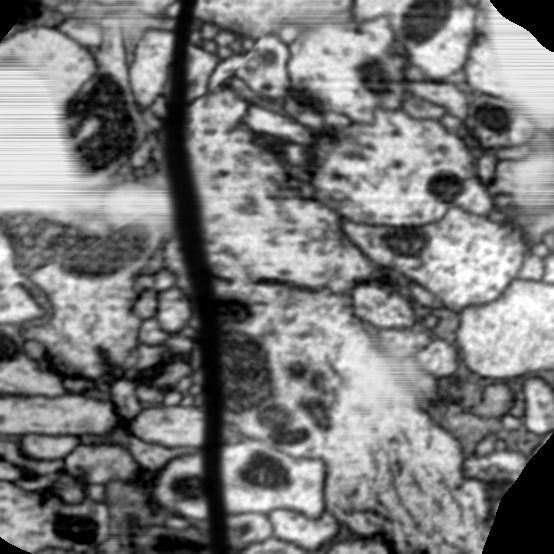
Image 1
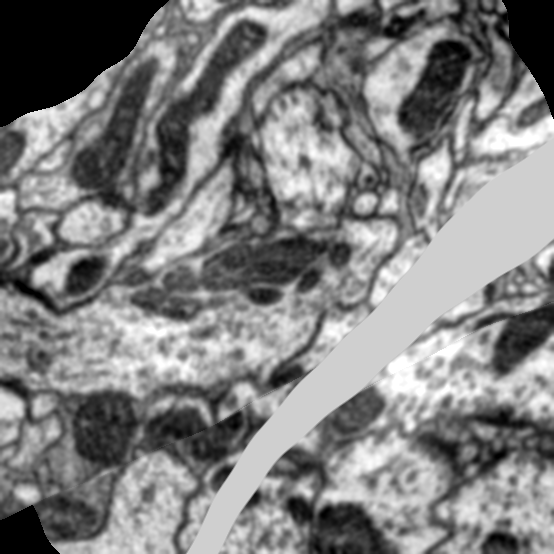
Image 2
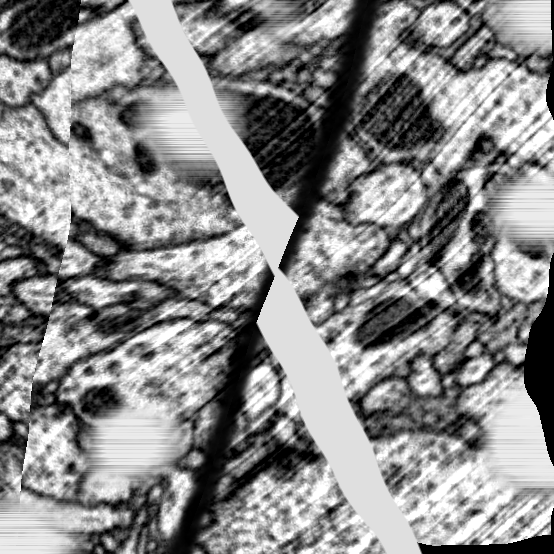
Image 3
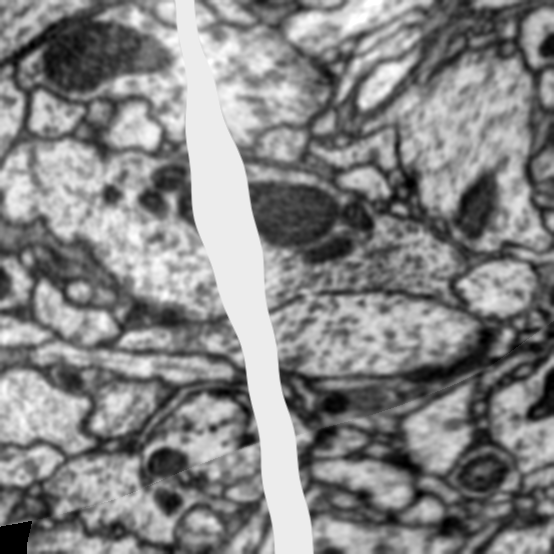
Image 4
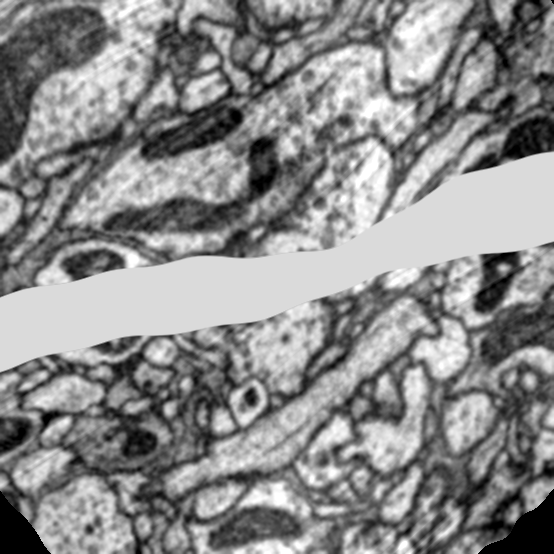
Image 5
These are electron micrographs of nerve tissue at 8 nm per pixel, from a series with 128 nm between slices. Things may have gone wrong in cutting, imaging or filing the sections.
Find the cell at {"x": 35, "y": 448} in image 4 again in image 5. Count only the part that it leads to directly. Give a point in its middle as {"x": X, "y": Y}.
{"x": 212, "y": 502}

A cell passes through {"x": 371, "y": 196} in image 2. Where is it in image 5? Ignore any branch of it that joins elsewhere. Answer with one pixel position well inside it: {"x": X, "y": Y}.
{"x": 202, "y": 91}

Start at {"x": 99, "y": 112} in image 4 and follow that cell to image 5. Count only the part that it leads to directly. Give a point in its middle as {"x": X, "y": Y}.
{"x": 59, "y": 190}

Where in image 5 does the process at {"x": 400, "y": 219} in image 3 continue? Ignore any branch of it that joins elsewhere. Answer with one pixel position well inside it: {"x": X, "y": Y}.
{"x": 419, "y": 42}

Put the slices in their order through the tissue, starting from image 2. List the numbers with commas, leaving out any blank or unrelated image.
2, 1, 3, 4, 5

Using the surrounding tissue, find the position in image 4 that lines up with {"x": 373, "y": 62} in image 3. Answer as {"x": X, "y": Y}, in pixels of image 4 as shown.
{"x": 464, "y": 161}

